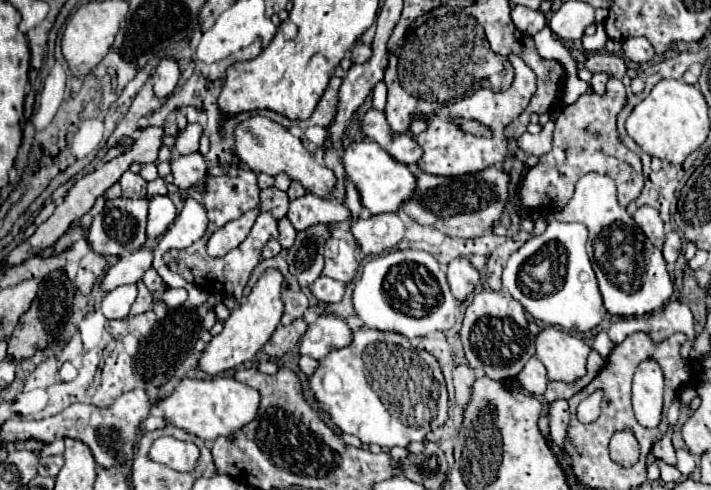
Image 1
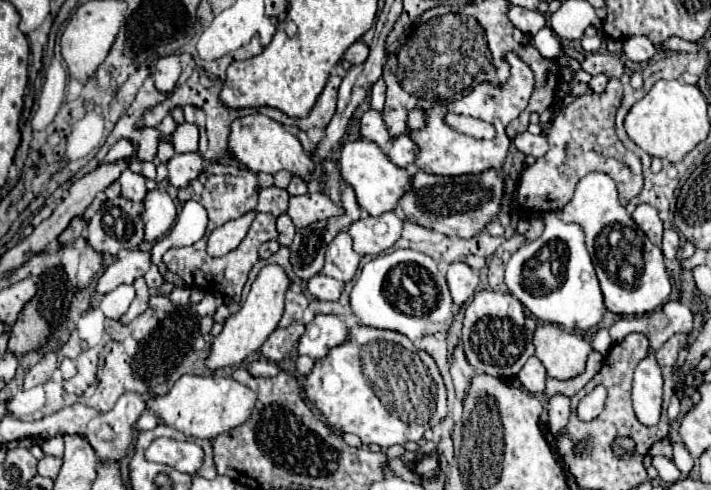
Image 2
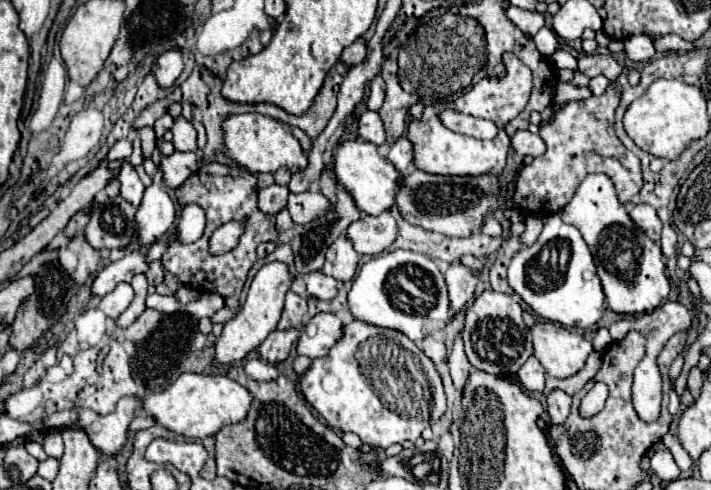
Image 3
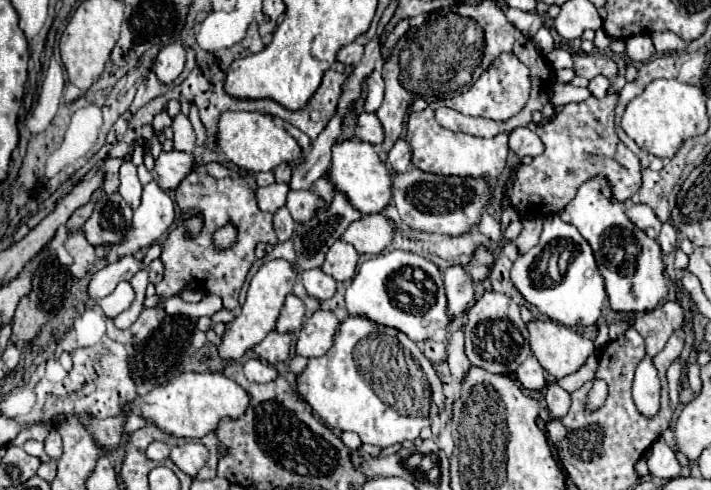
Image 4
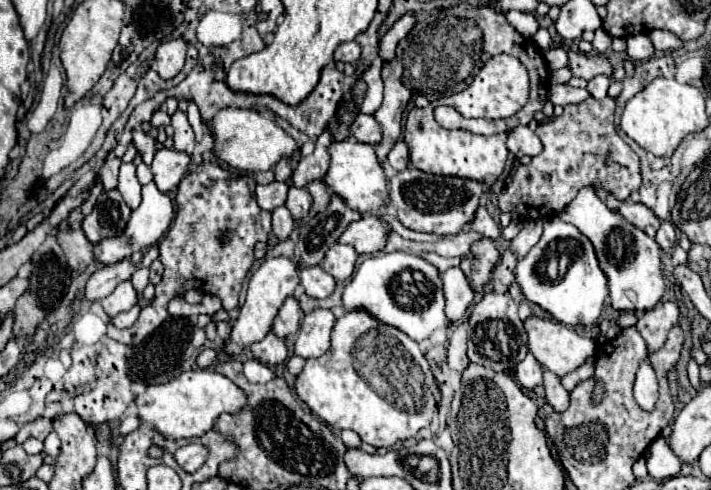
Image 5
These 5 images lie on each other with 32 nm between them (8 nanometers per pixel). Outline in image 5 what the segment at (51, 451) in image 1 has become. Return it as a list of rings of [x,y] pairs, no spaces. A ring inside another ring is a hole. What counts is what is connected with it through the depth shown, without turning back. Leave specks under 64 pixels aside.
[[[52,431],[44,440],[44,451],[53,459],[56,459],[60,454],[60,446],[60,439],[54,431]]]

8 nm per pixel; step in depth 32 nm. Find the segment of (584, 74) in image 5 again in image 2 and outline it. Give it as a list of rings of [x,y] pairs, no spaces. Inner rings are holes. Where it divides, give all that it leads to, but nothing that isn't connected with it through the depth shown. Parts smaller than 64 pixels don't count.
[[[590,54],[582,60],[582,70],[590,76],[606,74],[608,78],[620,78],[624,72],[624,64],[612,54]]]

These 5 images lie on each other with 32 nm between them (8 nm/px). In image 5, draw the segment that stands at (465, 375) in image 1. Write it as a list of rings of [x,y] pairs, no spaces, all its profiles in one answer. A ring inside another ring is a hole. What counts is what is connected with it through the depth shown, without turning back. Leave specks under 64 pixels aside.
[[[462,322],[450,336],[450,344],[448,344],[448,366],[462,372],[462,368],[466,368],[466,364],[470,364],[468,356],[466,356],[466,328],[468,322]]]

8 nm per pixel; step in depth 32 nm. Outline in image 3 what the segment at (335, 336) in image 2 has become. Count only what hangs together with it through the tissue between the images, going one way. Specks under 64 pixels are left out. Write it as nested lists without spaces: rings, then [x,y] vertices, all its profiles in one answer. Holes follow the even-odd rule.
[[[318,312],[300,330],[296,346],[298,354],[308,358],[326,356],[326,352],[334,346],[334,340],[338,340],[338,336],[342,336],[342,322],[330,312]]]

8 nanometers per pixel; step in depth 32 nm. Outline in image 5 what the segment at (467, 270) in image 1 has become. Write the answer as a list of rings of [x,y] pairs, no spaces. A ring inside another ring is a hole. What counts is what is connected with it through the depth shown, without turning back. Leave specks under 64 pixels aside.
[[[450,268],[442,274],[444,298],[446,298],[446,318],[450,324],[462,320],[466,316],[468,306],[474,302],[474,292],[460,268]]]

